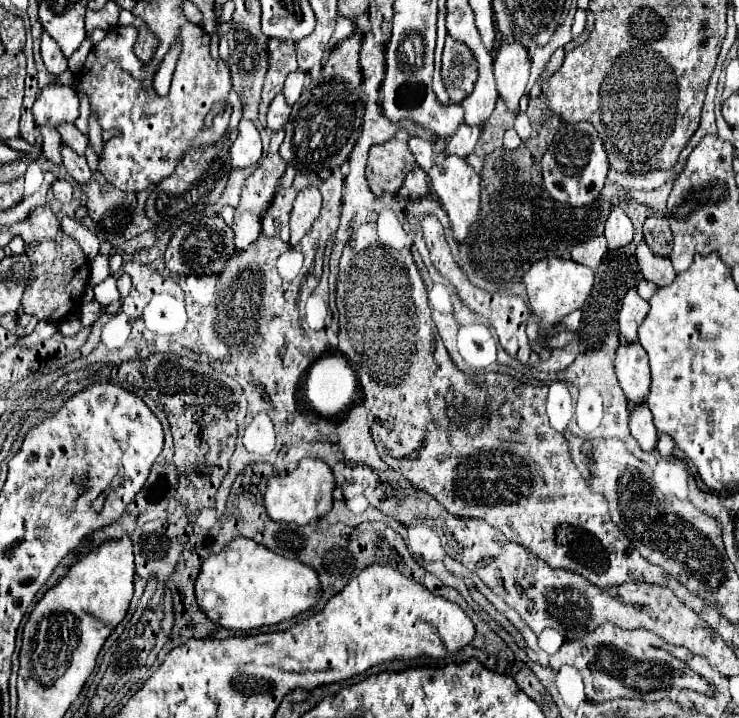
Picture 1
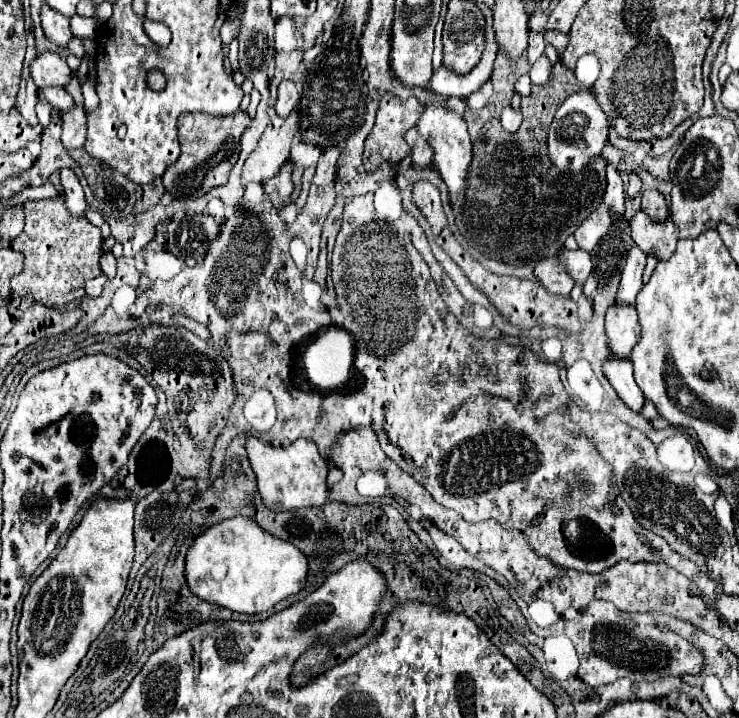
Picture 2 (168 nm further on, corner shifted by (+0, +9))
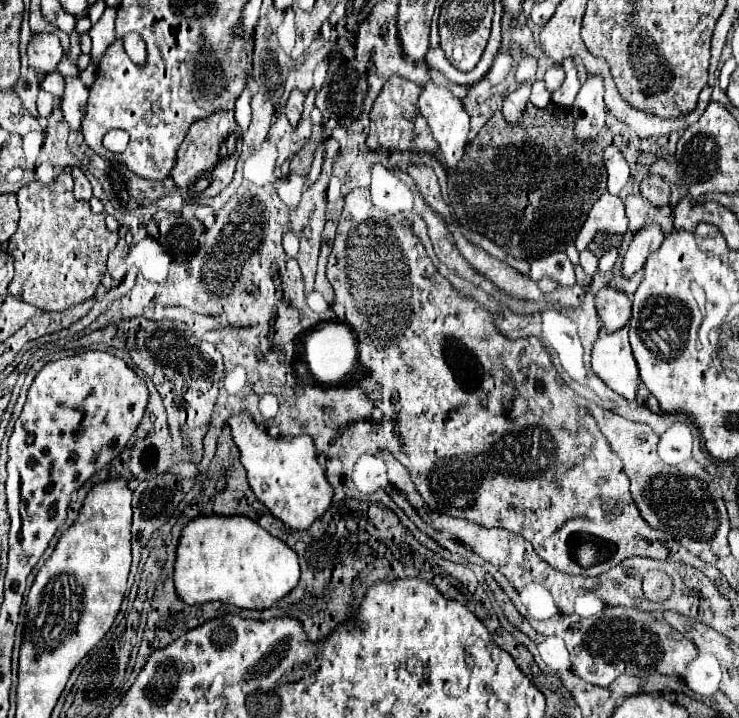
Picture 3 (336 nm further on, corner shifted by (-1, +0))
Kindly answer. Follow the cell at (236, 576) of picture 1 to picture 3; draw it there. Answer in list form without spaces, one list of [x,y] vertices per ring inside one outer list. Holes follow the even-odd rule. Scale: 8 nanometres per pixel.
[[[245,515],[197,517],[179,539],[175,589],[189,605],[219,601],[239,609],[269,609],[299,583],[299,557],[281,539],[261,529]]]

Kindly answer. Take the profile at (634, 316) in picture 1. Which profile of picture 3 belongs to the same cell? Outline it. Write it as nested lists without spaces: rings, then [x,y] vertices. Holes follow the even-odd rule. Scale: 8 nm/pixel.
[[[645,225],[639,233],[635,233],[627,253],[625,253],[625,261],[623,261],[623,277],[631,279],[637,271],[641,271],[645,267],[645,261],[649,257],[649,253],[657,251],[657,247],[663,241],[663,233],[661,229],[657,229],[657,225]]]

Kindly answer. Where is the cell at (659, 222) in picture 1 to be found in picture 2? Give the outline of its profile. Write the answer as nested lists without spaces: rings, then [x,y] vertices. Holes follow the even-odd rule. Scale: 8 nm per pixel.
[[[646,190],[646,192],[642,192],[642,210],[654,222],[662,222],[668,216],[668,204],[666,204],[664,194],[660,194],[658,190]]]

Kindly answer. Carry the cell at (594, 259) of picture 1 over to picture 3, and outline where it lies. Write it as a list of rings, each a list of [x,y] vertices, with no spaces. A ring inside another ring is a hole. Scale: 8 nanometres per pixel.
[[[603,193],[593,203],[589,217],[583,223],[583,229],[577,235],[575,247],[577,251],[583,251],[583,247],[589,247],[589,243],[595,239],[597,233],[625,233],[625,231],[627,231],[627,215],[623,201],[619,197]]]

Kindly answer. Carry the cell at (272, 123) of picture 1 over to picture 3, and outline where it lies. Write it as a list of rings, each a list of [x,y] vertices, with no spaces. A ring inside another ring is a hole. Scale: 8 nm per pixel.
[[[293,89],[293,91],[289,93],[289,99],[287,99],[287,103],[285,103],[285,115],[287,115],[287,119],[289,119],[291,125],[297,125],[299,119],[301,119],[303,99],[305,99],[305,95],[303,95],[299,89]]]

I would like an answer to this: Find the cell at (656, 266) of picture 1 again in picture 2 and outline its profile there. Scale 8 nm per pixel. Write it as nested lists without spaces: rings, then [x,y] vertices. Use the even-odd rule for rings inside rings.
[[[638,210],[630,216],[628,222],[632,228],[634,242],[644,252],[656,256],[658,260],[668,260],[672,256],[672,250],[676,248],[676,242],[678,242],[678,232],[676,232],[676,226],[672,224],[670,214],[668,214],[668,220],[664,220],[664,224],[656,224],[648,220],[648,214]]]

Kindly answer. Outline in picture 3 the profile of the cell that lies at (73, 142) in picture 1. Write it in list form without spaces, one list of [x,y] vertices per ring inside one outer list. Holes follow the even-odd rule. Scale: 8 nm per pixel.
[[[51,73],[49,77],[43,77],[41,87],[45,91],[49,91],[55,97],[55,101],[61,101],[61,97],[65,93],[65,79],[61,77],[61,73]]]

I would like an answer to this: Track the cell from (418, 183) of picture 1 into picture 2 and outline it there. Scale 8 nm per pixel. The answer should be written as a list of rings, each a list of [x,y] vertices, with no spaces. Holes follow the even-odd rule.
[[[410,128],[406,132],[406,142],[410,144],[410,154],[412,154],[412,160],[416,166],[424,168],[424,166],[432,164],[432,146],[428,144],[428,140],[424,140],[416,132],[416,128]]]

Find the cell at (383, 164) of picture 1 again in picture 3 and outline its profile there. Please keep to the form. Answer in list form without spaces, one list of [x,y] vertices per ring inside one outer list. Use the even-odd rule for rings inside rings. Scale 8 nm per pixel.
[[[391,77],[381,89],[373,109],[371,109],[371,131],[367,135],[369,151],[399,151],[405,153],[413,147],[413,121],[419,115],[417,99],[421,95],[421,87],[405,81],[403,77]]]

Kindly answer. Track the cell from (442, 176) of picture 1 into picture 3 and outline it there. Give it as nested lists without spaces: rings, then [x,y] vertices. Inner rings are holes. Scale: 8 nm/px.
[[[429,83],[419,97],[419,111],[427,119],[427,125],[433,133],[433,139],[439,143],[443,167],[447,171],[453,171],[463,157],[463,151],[465,151],[465,145],[467,145],[467,135],[469,135],[469,115],[463,109],[463,103],[457,97],[453,97],[447,89],[435,87],[433,83]]]

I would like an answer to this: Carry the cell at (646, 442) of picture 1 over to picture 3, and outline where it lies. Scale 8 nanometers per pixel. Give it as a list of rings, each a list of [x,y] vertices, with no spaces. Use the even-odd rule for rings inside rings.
[[[621,329],[621,333],[611,335],[599,333],[593,345],[591,367],[607,387],[611,387],[627,401],[635,401],[639,387],[639,373],[629,347],[627,329]]]

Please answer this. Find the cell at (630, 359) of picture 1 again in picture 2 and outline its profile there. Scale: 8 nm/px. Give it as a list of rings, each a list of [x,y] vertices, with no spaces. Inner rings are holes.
[[[614,302],[606,310],[606,336],[610,350],[618,356],[630,356],[632,346],[638,342],[640,326],[636,318],[636,308],[632,304]]]

